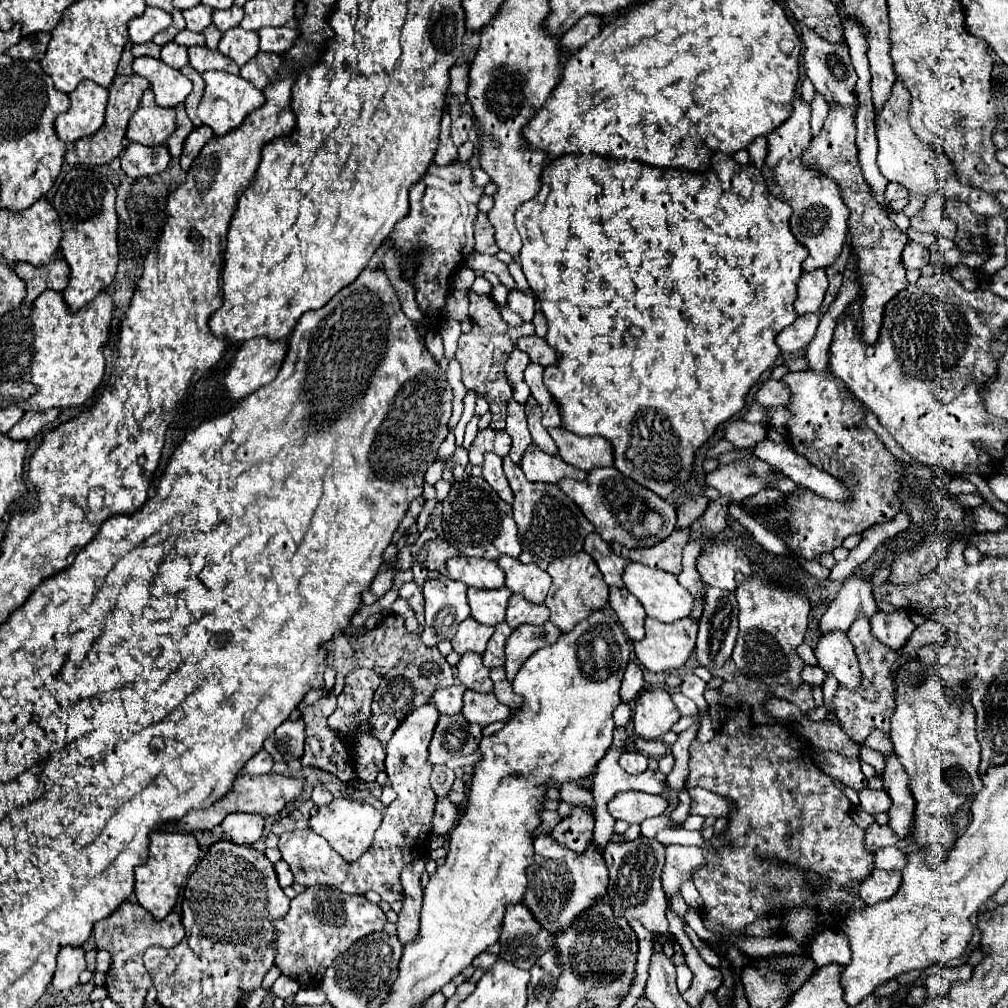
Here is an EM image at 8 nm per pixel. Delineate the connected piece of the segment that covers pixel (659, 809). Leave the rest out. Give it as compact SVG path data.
M625 790L625 792L617 792L609 800L607 808L615 820L625 820L629 824L641 824L645 818L665 814L667 800L655 794L647 794L647 792Z

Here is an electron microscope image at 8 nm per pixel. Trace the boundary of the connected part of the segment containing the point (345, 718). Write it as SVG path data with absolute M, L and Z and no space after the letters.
M357 668L353 674L347 676L347 684L343 688L343 692L337 696L337 708L335 712L327 718L327 726L333 728L341 742L345 742L347 750L349 750L349 760L353 762L353 770L355 776L361 782L373 782L377 778L377 774L383 770L383 760L385 760L385 748L379 742L379 738L371 732L369 726L369 718L371 718L371 702L373 702L373 694L379 688L379 674L367 668Z

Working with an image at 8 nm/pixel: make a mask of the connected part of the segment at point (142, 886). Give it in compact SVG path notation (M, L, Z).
M151 832L149 834L149 858L135 873L135 895L139 904L149 910L157 920L165 918L175 906L179 892L191 874L191 866L199 860L199 842L193 834L185 832Z

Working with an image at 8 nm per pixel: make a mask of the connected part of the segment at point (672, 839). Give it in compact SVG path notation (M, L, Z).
M683 828L661 830L659 834L655 834L655 840L659 840L661 844L687 844L687 846L693 844L705 850L705 838L701 836L701 832L687 832Z

